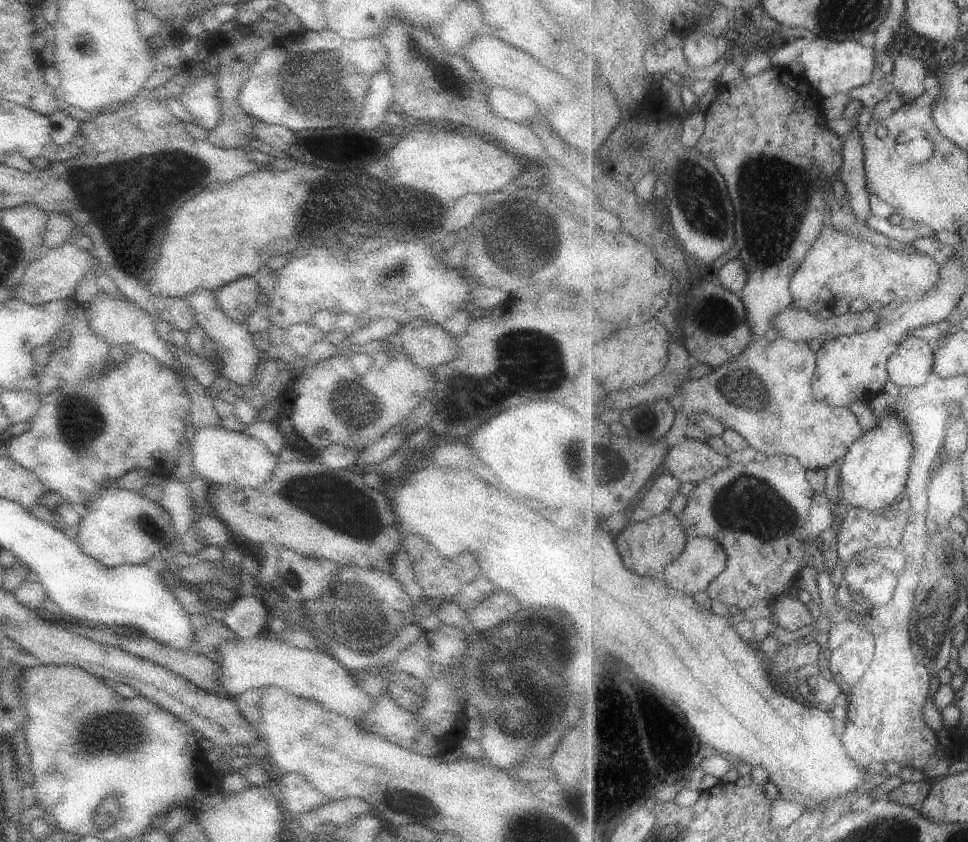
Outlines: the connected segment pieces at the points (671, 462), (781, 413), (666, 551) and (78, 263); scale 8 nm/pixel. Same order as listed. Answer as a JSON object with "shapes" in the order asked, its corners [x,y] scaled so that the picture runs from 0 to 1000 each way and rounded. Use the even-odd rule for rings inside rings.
{"shapes":[[[[713,520],[698,529],[688,546],[690,562],[719,577],[757,551],[753,537],[742,537],[730,525]]],[[[787,399],[781,401],[767,424],[732,445],[722,450],[711,449],[706,455],[700,482],[711,494],[719,490],[731,490],[745,499],[752,510],[765,513],[776,524],[782,536],[796,540],[818,540],[825,544],[831,553],[839,557],[853,557],[864,546],[873,544],[879,537],[882,524],[893,517],[890,502],[878,483],[860,482],[844,476],[840,469],[840,454],[844,438],[844,418],[835,407],[816,405],[808,400]]],[[[692,605],[665,620],[653,620],[653,625],[649,620],[649,627],[638,639],[638,648],[640,648],[645,665],[649,667],[649,675],[665,684],[684,682],[690,672],[706,660],[710,646],[711,633],[707,629],[706,620],[701,612],[696,610]]],[[[76,286],[46,297],[26,321],[23,335],[18,344],[19,353],[33,363],[74,354],[79,349],[81,335],[88,330],[92,323],[99,321],[101,315],[96,300],[80,295]]]]}

